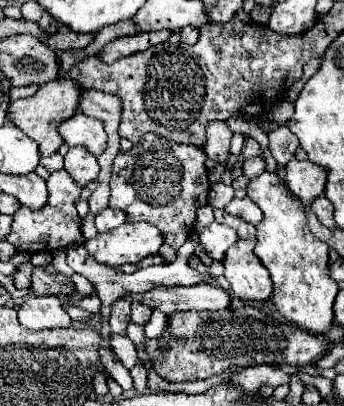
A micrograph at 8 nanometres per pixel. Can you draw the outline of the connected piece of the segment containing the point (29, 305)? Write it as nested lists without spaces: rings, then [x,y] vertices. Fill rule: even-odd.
[[[29,297],[19,307],[19,323],[25,329],[61,329],[71,327],[71,319],[57,297]]]

